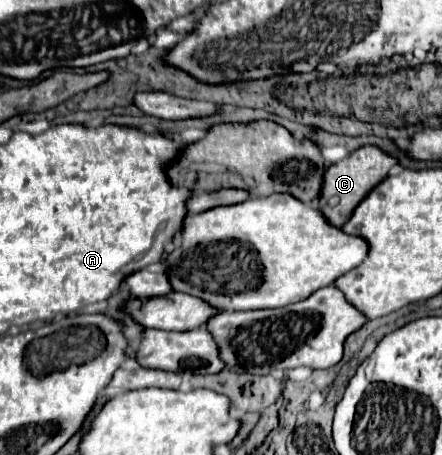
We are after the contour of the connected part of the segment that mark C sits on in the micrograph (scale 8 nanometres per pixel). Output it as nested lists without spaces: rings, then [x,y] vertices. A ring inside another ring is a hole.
[[[368,145],[368,147],[356,149],[354,153],[350,153],[350,157],[342,159],[326,169],[324,181],[322,181],[322,191],[316,201],[318,211],[328,219],[330,225],[342,227],[350,219],[352,211],[362,201],[362,197],[366,197],[366,193],[370,193],[370,189],[374,189],[374,185],[378,185],[388,175],[388,169],[394,165],[396,165],[396,159],[386,155],[378,147]]]

